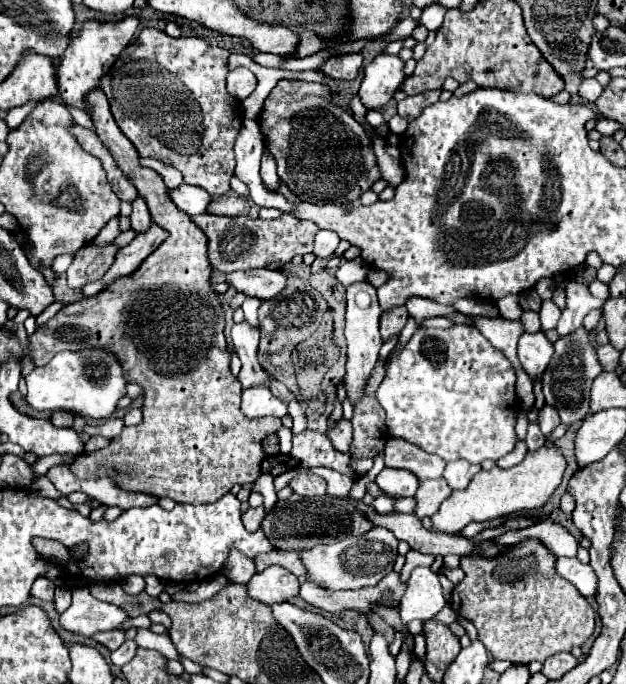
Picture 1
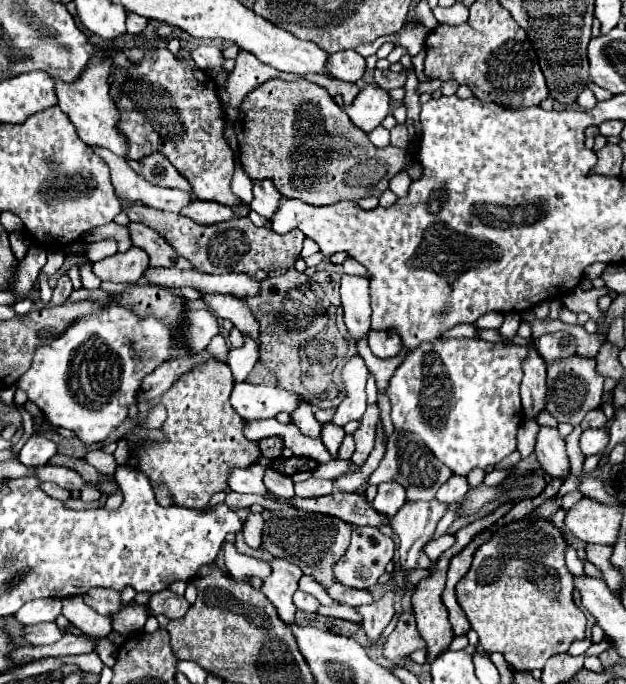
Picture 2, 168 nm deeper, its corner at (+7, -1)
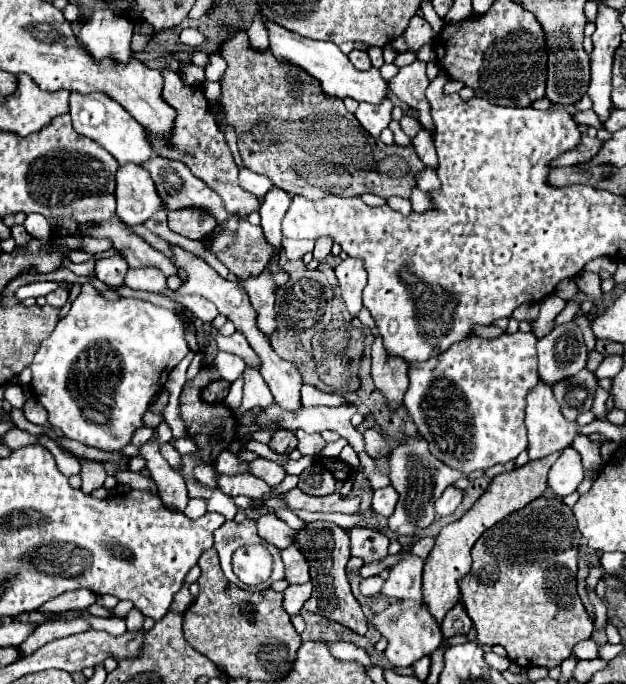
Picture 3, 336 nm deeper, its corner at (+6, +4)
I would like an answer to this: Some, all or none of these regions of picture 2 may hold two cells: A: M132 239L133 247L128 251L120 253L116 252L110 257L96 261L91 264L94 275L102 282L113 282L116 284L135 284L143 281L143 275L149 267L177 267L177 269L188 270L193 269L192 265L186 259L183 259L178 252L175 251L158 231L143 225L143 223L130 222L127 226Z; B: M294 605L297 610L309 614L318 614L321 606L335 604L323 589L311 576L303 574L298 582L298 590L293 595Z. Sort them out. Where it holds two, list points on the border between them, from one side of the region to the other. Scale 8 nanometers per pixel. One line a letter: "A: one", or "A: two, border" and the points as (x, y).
A: two, border (133, 246), (139, 246), (145, 252), (151, 265)
B: two, border (298, 590), (301, 589), (310, 593), (321, 605)

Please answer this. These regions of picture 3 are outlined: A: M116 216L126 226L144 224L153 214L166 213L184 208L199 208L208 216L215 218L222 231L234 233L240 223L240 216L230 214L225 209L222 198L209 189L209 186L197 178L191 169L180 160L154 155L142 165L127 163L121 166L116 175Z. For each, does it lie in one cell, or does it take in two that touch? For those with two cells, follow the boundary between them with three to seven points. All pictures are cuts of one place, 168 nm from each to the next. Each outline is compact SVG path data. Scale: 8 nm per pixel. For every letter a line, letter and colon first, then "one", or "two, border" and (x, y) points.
A: two, border (142, 164), (153, 182), (156, 193), (161, 199), (163, 209)

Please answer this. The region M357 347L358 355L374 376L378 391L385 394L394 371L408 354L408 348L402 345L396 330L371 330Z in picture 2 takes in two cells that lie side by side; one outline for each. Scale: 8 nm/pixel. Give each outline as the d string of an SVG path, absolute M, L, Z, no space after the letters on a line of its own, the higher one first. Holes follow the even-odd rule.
M371 330L367 336L373 355L380 359L393 358L401 352L402 338L396 330Z
M367 335L357 343L357 347L358 355L364 359L369 373L374 376L378 391L385 394L394 371L398 368L398 365L404 361L406 354L408 354L408 348L402 346L401 352L393 358L380 359L380 357L373 355L372 350L368 345Z

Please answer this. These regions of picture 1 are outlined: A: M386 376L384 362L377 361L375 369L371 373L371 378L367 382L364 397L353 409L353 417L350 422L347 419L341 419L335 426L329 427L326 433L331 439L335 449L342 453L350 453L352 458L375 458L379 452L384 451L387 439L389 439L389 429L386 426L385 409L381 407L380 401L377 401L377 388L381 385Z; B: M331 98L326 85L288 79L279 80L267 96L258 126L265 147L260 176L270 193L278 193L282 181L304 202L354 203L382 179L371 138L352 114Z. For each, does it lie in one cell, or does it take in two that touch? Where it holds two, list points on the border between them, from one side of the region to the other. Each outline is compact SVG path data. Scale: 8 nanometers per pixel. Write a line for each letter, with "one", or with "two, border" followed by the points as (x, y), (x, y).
A: two, border (350, 421), (352, 428), (350, 452)
B: two, border (265, 149), (272, 155), (277, 174), (282, 180)

